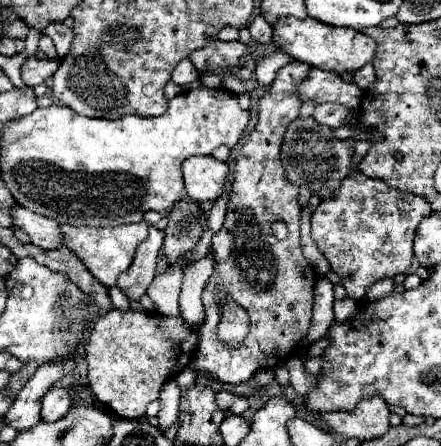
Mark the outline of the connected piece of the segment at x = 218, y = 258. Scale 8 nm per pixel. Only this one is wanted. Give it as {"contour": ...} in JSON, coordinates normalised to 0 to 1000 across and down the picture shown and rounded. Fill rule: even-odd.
{"contour":[[[658,137],[649,141],[603,213],[585,226],[590,267],[571,294],[562,321],[544,334],[535,357],[535,401],[526,410],[517,478],[503,513],[481,536],[485,612],[463,648],[458,679],[467,715],[454,729],[454,783],[440,814],[458,832],[476,832],[503,859],[553,859],[580,832],[621,818],[626,787],[635,783],[635,814],[644,814],[658,787],[689,765],[712,684],[712,608],[689,581],[680,558],[680,460],[676,419],[653,415],[644,401],[644,370],[635,357],[635,330],[653,276],[680,253],[676,191],[698,173],[707,146]],[[644,496],[653,504],[653,536],[635,540],[617,527],[612,504]],[[522,666],[567,711],[567,747],[544,778],[517,778],[499,769],[490,729],[503,706],[503,688]]]}

